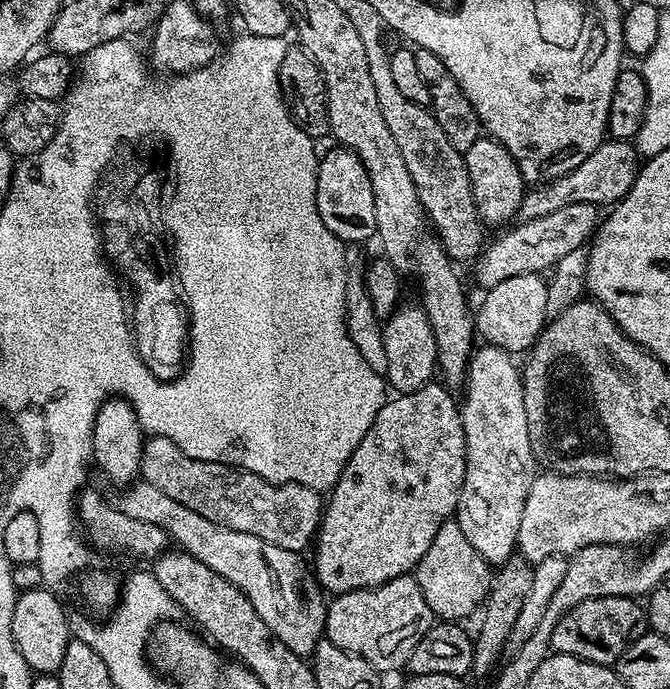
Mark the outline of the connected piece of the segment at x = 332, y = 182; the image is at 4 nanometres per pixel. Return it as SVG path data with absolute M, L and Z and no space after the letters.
M336 146L333 152L319 157L316 166L316 205L326 230L343 240L345 245L360 244L376 236L374 186L370 186L370 174L366 174L362 158L358 158L352 149Z

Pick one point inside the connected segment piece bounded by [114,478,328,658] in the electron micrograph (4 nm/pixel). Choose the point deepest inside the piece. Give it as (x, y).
(273, 579)

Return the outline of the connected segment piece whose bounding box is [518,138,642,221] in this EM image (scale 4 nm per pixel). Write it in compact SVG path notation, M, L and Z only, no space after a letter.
M605 139L604 143L590 154L583 162L578 162L574 170L562 174L546 184L529 187L520 203L518 213L521 221L542 218L546 214L554 214L554 210L562 210L562 206L575 204L595 204L597 206L615 206L623 200L624 195L634 186L636 173L642 167L641 157L635 147L626 140Z

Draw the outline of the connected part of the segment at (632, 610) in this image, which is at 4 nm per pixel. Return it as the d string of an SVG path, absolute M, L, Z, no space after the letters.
M599 596L578 602L560 618L550 634L549 649L562 656L576 656L605 666L615 665L618 657L638 638L649 632L645 605L631 596Z

